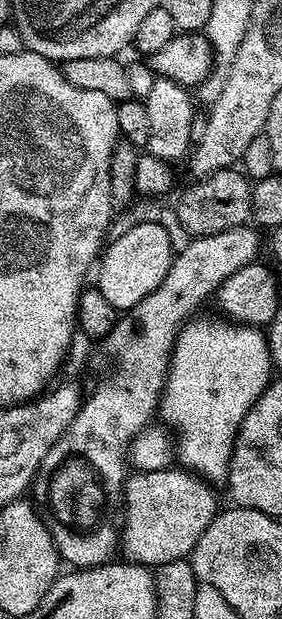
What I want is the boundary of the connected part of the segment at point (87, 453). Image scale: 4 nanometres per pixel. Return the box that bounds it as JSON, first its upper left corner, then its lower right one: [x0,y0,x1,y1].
[31,225,262,568]

